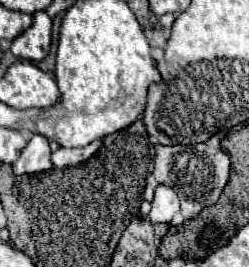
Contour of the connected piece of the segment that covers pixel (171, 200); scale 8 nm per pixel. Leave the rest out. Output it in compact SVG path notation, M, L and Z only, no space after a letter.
M159 185L155 189L155 199L151 203L151 211L147 219L151 223L171 223L173 215L179 211L179 197L171 187Z

